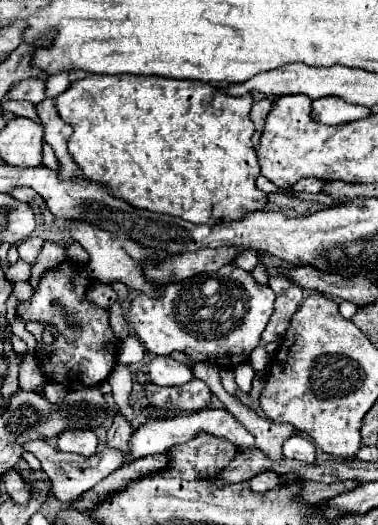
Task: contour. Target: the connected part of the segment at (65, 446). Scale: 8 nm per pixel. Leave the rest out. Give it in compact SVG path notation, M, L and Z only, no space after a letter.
M67 428L59 434L57 448L63 452L77 452L83 456L91 456L97 452L97 436L89 428Z

